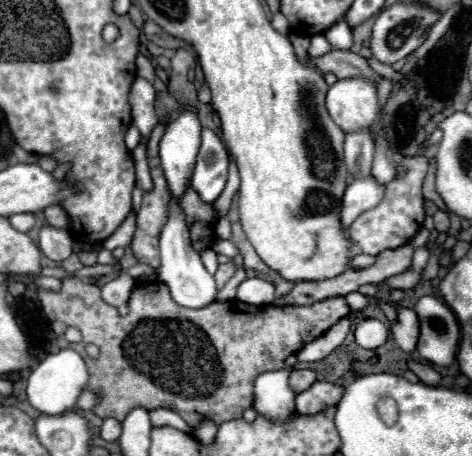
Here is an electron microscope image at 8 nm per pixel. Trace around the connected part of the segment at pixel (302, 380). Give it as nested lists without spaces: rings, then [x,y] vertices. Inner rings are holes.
[[[292,370],[290,374],[290,386],[296,394],[308,390],[316,382],[316,374],[312,370]]]

